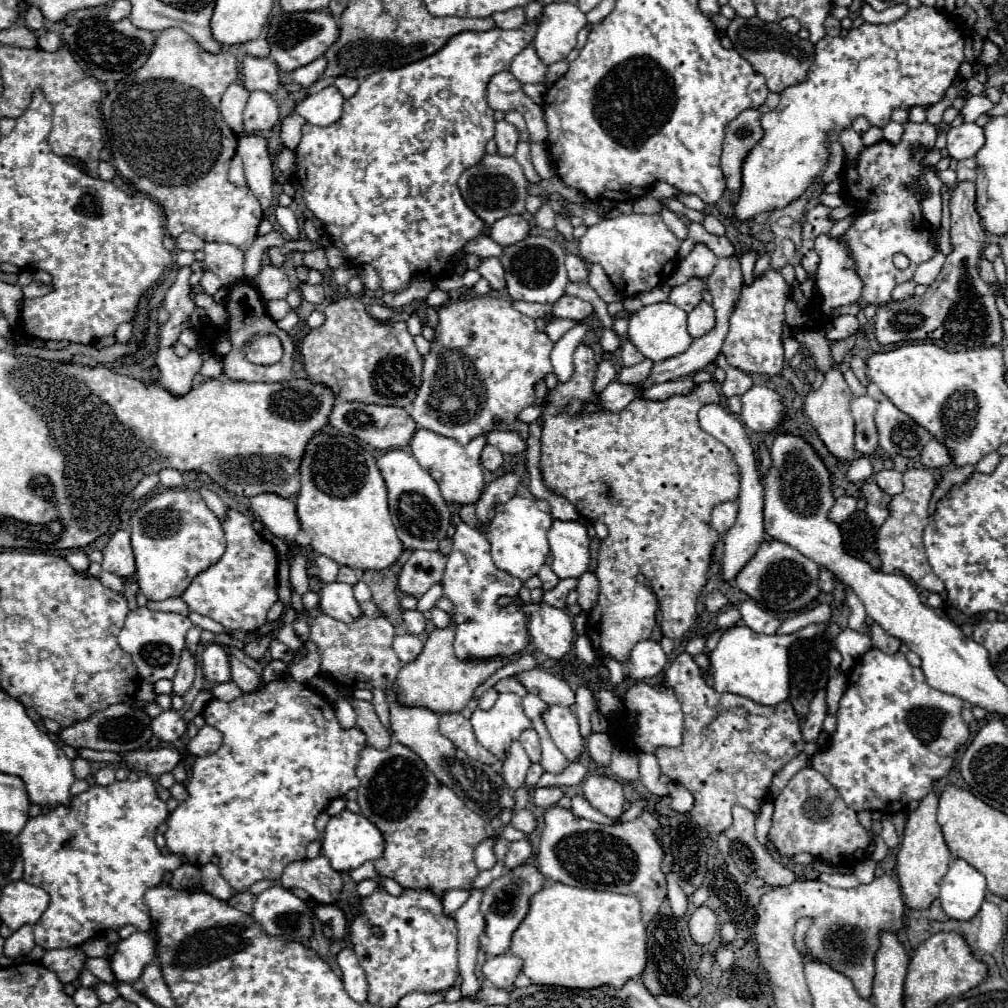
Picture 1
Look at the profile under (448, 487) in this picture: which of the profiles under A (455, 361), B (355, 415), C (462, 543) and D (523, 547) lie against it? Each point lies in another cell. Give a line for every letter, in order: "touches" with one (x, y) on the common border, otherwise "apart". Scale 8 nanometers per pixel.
A: touches (448, 436)
B: touches (411, 435)
C: apart
D: touches (466, 502)

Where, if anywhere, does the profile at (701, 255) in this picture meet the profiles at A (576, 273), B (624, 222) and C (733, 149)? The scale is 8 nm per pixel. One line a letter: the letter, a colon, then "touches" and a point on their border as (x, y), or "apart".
A: apart
B: touches (673, 271)
C: apart

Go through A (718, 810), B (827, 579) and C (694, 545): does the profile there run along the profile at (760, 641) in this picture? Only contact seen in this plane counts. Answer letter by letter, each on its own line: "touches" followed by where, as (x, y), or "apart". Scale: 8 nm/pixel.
A: touches (747, 697)
B: apart
C: apart

